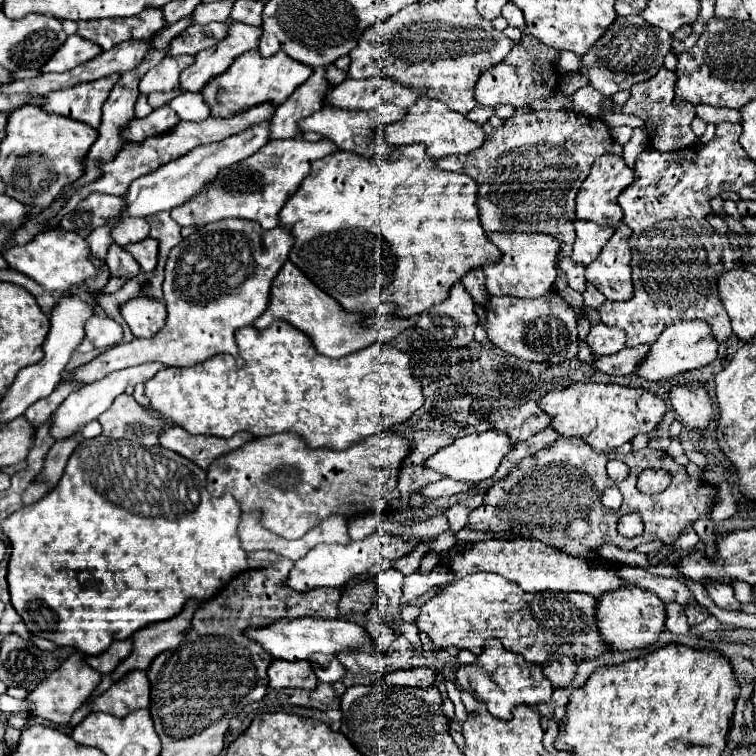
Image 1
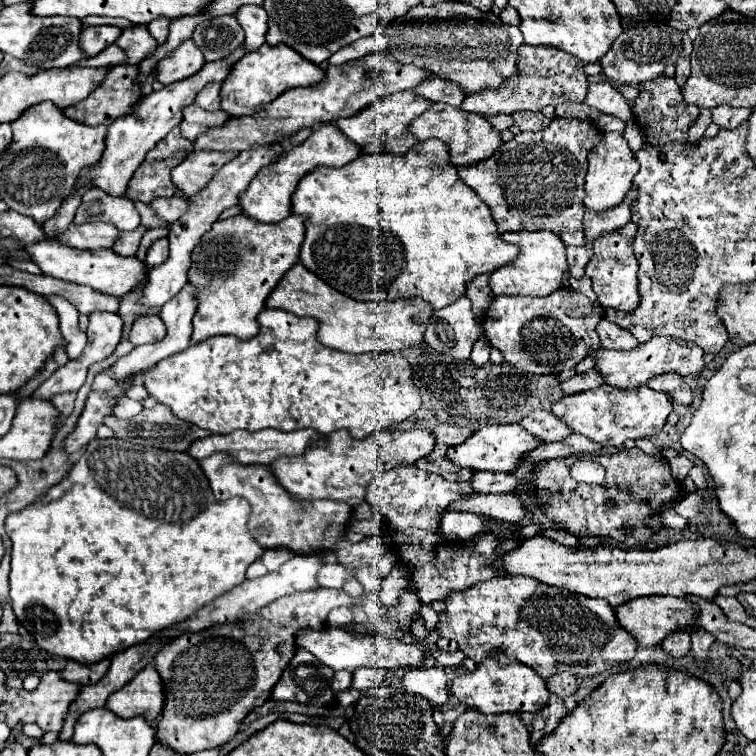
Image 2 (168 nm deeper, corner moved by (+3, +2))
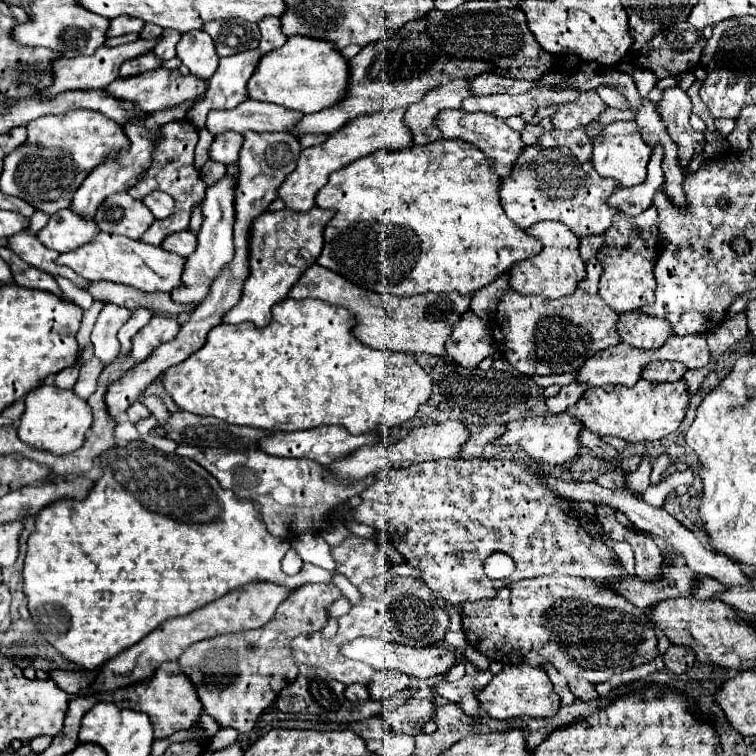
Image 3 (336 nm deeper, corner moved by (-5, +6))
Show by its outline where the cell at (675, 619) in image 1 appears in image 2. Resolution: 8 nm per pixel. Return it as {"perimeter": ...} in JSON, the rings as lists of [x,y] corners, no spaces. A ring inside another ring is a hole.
{"perimeter":[[[676,630],[674,634],[670,632],[664,640],[662,640],[662,648],[666,650],[666,652],[670,652],[672,656],[676,656],[676,658],[680,658],[680,656],[684,656],[688,650],[690,650],[690,634],[686,632],[686,630]]]}

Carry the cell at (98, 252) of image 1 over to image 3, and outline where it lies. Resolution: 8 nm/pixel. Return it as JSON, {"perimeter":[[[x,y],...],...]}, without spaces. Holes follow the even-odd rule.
{"perimeter":[[[224,132],[218,134],[214,144],[210,146],[210,158],[222,164],[235,164],[238,162],[238,152],[242,146],[244,138],[238,132]]]}

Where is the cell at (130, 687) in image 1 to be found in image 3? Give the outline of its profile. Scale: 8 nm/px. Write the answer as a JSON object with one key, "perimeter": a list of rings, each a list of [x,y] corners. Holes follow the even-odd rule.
{"perimeter":[[[180,662],[162,664],[152,680],[142,680],[138,684],[114,690],[112,702],[118,708],[144,712],[146,716],[150,716],[150,722],[154,726],[154,740],[164,740],[164,738],[170,738],[178,730],[188,730],[190,726],[194,726],[198,722],[198,718],[202,714],[202,704],[196,694],[196,688],[188,680]]]}

